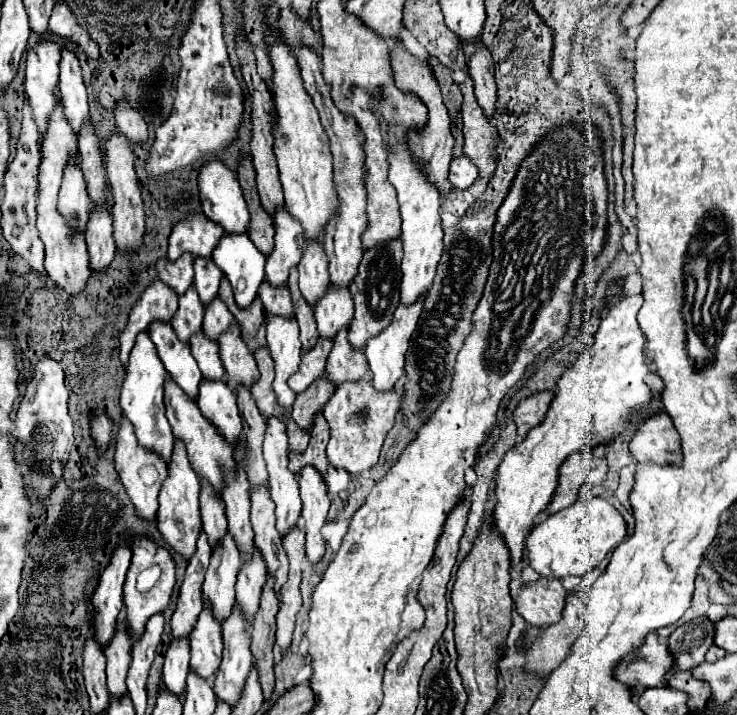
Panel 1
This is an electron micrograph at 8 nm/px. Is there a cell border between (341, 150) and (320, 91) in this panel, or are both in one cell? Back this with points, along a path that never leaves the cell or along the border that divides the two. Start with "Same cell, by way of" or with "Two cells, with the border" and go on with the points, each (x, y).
Same cell, by way of (345, 146), (326, 94)

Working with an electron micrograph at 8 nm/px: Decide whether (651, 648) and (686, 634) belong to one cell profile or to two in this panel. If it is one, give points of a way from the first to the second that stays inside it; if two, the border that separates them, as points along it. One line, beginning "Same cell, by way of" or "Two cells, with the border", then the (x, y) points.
Two cells, with the border (666, 643), (668, 646), (668, 651), (673, 655), (674, 658), (674, 665), (672, 665), (672, 668), (669, 670), (670, 673)

